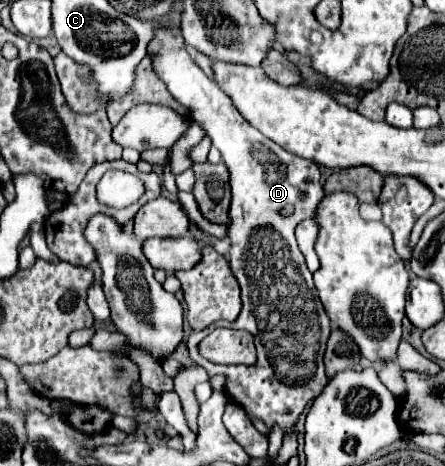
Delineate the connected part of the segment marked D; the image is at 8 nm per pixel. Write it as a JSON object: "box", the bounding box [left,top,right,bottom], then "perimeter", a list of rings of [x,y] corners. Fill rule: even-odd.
{"box":[148,27,330,435],"perimeter":[[[170,27],[156,31],[148,53],[154,53],[158,77],[166,81],[166,87],[176,101],[192,109],[192,119],[206,129],[206,135],[222,153],[230,171],[230,267],[242,289],[242,311],[232,323],[216,321],[202,331],[190,331],[186,343],[190,359],[202,365],[210,377],[224,375],[230,401],[242,405],[250,419],[264,421],[268,431],[278,425],[284,435],[296,433],[300,413],[330,381],[322,363],[330,335],[330,319],[316,295],[312,273],[308,271],[294,237],[294,229],[300,221],[316,219],[318,203],[324,197],[320,169],[314,161],[284,151],[254,129],[216,81],[206,77],[192,61],[184,49],[182,37]],[[300,193],[306,197],[300,199]],[[216,327],[242,327],[250,331],[256,337],[258,361],[254,365],[214,365],[206,361],[198,353],[198,343]]]}

